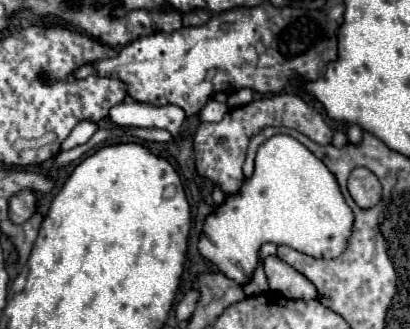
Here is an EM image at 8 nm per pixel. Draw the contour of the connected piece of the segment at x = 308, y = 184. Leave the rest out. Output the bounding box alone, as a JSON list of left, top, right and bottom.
[199,135,351,285]

